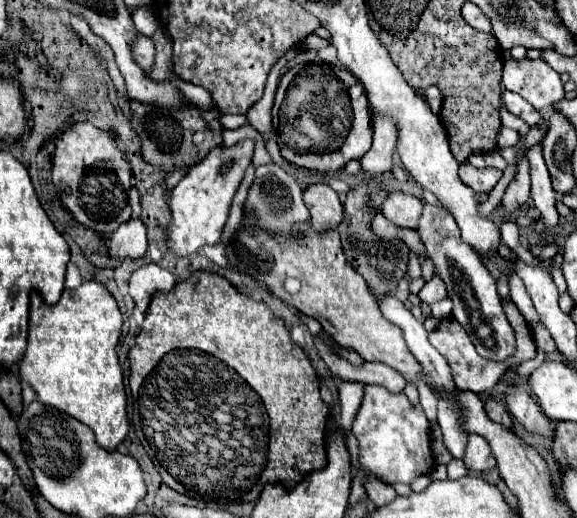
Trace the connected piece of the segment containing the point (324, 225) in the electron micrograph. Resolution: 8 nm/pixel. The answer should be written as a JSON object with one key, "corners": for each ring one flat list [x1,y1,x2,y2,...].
{"corners":[[313,185,305,189,303,201,311,213,311,227,315,231,335,229,343,221,343,205,329,185]]}

